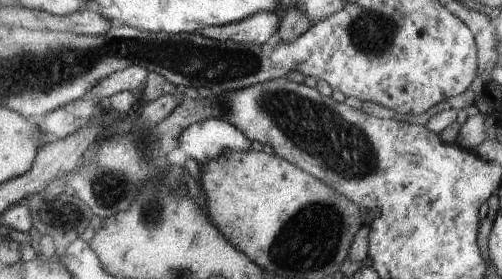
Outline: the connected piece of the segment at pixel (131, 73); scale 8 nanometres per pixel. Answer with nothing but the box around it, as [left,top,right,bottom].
[85,66,149,102]

